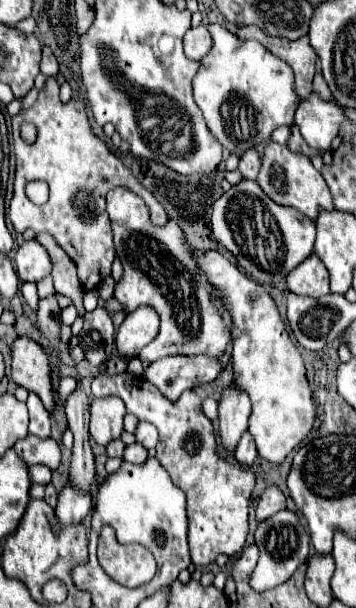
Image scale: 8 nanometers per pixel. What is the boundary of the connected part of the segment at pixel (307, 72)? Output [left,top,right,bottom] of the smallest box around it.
[236,25,316,97]

